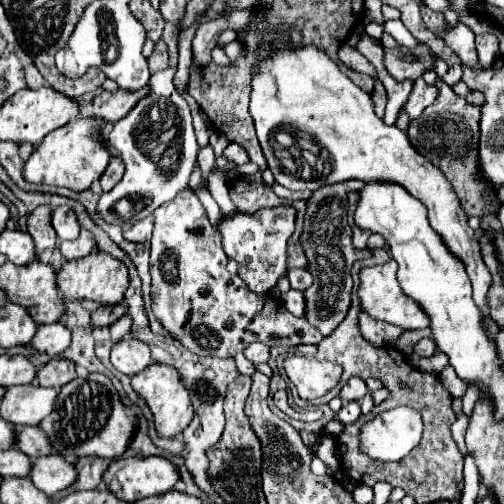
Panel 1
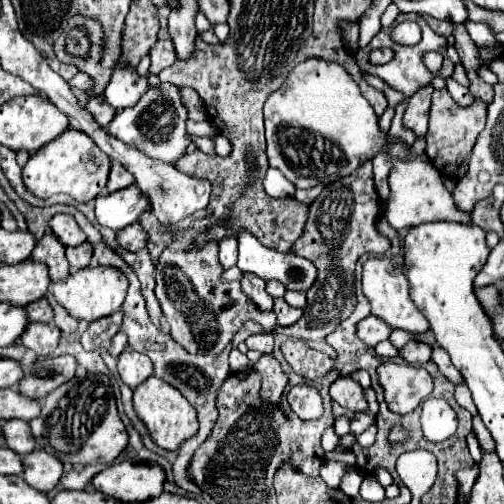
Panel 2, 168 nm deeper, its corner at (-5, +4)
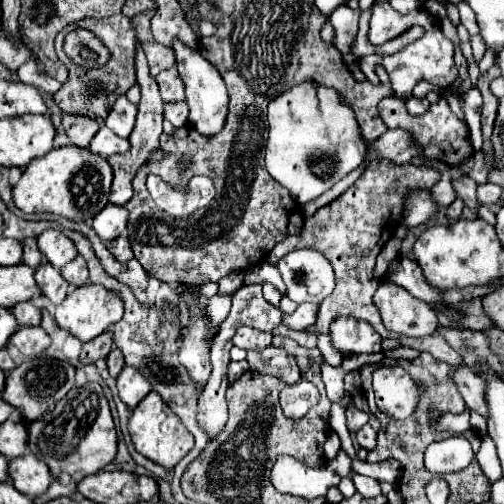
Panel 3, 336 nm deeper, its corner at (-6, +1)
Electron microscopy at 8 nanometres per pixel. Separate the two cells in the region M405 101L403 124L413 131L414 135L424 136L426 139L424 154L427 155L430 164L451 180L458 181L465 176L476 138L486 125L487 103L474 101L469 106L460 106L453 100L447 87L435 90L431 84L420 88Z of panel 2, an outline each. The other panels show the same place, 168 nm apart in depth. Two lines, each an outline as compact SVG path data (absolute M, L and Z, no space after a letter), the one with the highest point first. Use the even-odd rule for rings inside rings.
M428 84L405 100L406 110L403 115L403 124L413 131L414 135L424 137L426 135L433 91L435 88Z
M446 88L433 91L428 129L424 139L426 139L425 155L437 168L438 172L451 180L458 181L465 176L470 154L476 143L476 138L480 136L486 125L487 103L474 101L469 106L460 106L453 100Z

